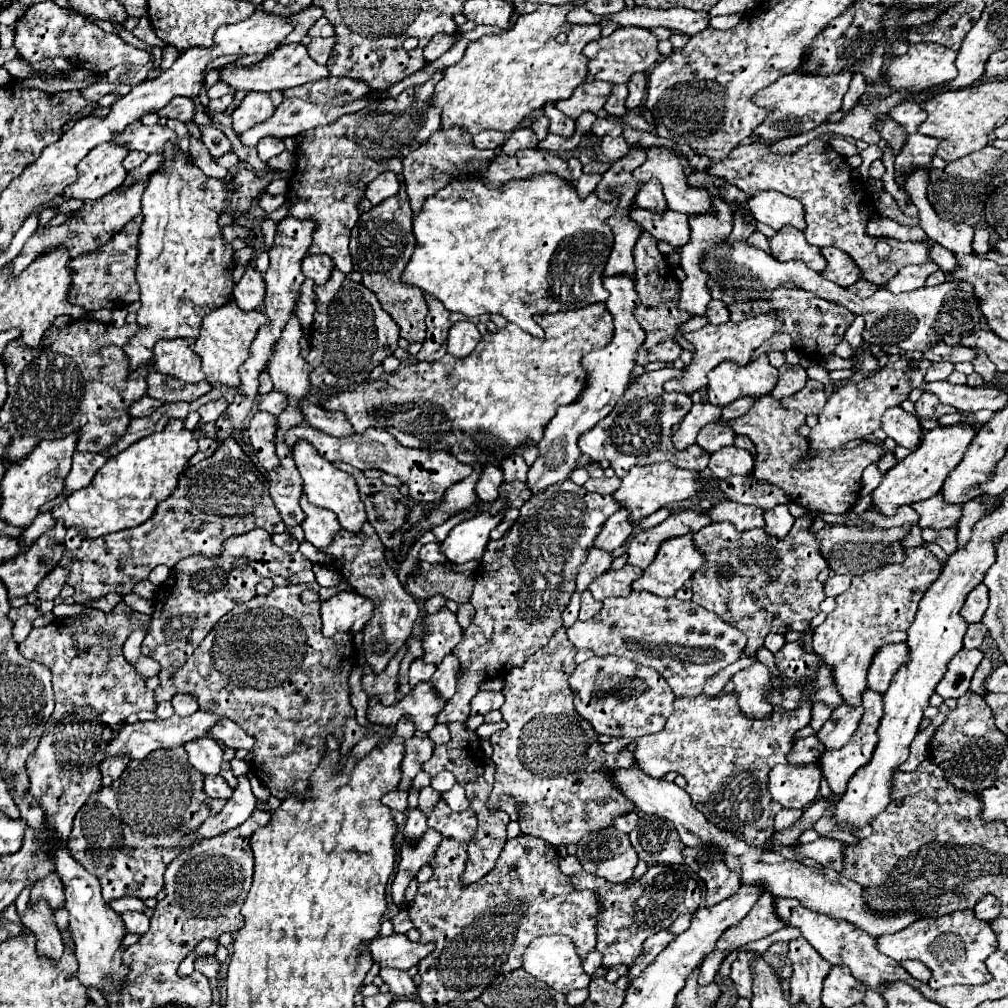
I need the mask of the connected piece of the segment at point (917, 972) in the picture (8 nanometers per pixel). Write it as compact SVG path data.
M905 959L905 961L901 961L901 965L903 965L903 969L907 969L915 979L919 979L919 981L923 981L923 983L927 983L929 977L931 977L927 965L923 965L923 963L919 963L919 961Z

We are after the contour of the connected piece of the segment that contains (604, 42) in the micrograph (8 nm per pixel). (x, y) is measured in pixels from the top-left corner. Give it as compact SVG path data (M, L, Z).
M621 27L613 31L609 37L599 37L591 43L585 45L583 53L587 57L587 69L589 75L601 81L611 81L611 83L627 83L633 73L637 71L649 71L661 57L657 51L657 37L649 29L639 29L639 27Z

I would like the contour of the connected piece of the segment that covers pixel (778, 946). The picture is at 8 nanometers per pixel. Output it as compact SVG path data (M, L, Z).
M773 943L763 953L763 959L773 967L773 971L779 979L789 979L791 977L791 963L787 959L787 943Z

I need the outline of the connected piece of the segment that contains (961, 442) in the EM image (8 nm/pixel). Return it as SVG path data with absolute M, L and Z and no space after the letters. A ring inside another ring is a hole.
M965 423L951 425L951 427L937 427L933 431L927 431L923 435L921 445L907 459L899 461L895 467L891 467L883 475L883 481L871 493L871 509L881 515L891 517L891 515L895 515L895 511L901 505L911 505L911 503L937 495L941 491L947 475L961 463L973 437L975 437L973 427L965 425Z

